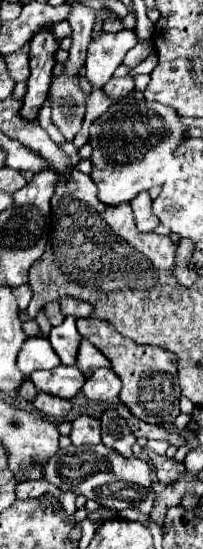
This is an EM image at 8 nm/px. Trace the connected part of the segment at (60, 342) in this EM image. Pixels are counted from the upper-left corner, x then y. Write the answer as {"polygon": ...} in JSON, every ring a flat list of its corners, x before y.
{"polygon":[[66,317,62,325,52,327,48,339,50,339,54,351,58,353,58,357,62,359,64,365,74,365,76,363,78,345,80,345,80,339,82,339,78,329,76,329,76,319]]}

